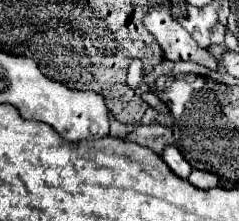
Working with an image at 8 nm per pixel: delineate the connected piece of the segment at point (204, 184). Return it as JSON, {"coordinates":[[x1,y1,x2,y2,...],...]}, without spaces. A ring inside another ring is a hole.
{"coordinates":[[193,171,187,181,189,181,193,187,197,187,197,189,213,189,213,187,217,187,217,183,219,183,217,175,207,173,207,171]]}

